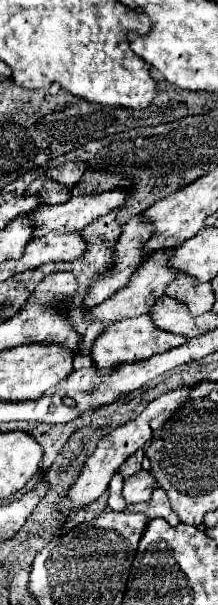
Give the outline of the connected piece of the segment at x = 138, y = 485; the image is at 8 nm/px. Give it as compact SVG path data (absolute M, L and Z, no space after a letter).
M142 469L136 475L130 475L128 479L124 479L122 497L126 499L126 503L142 503L150 499L154 487L158 487L156 479L148 471Z

